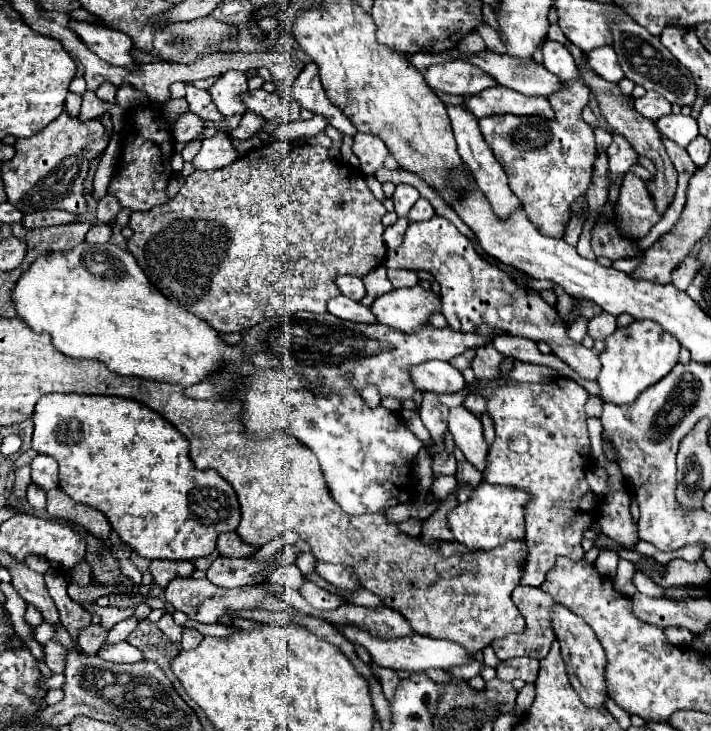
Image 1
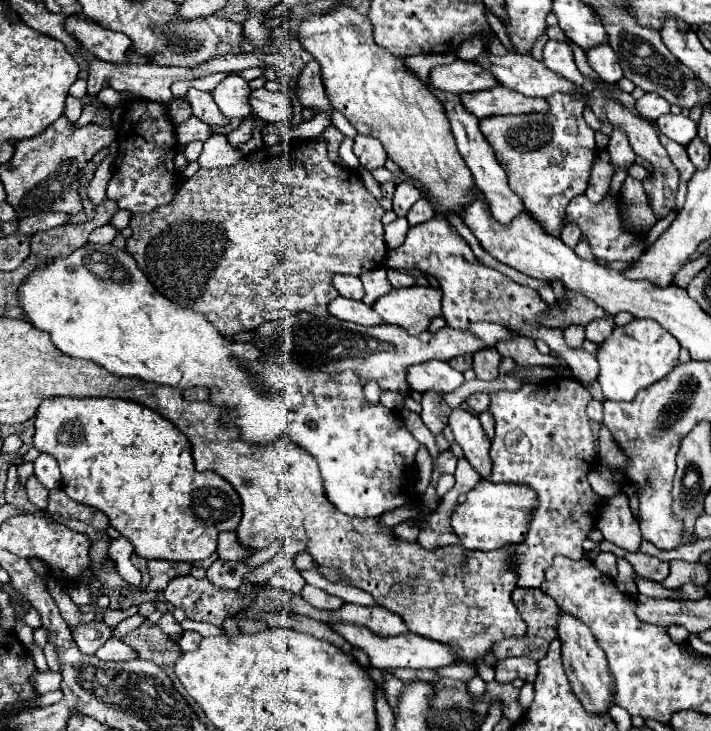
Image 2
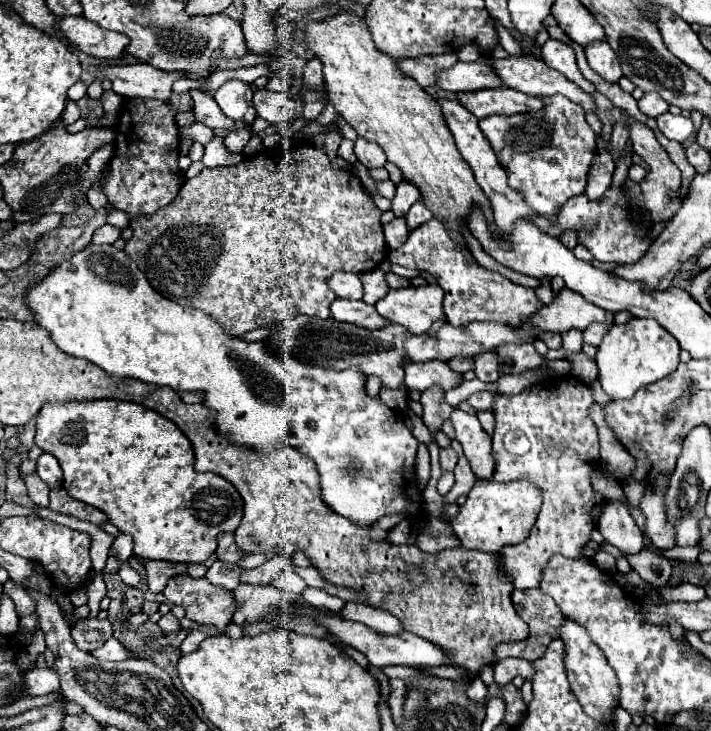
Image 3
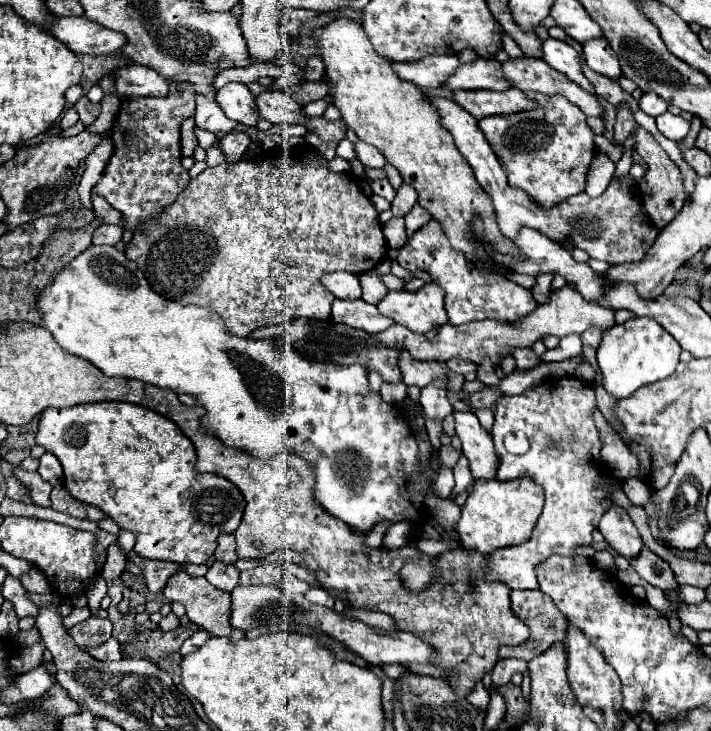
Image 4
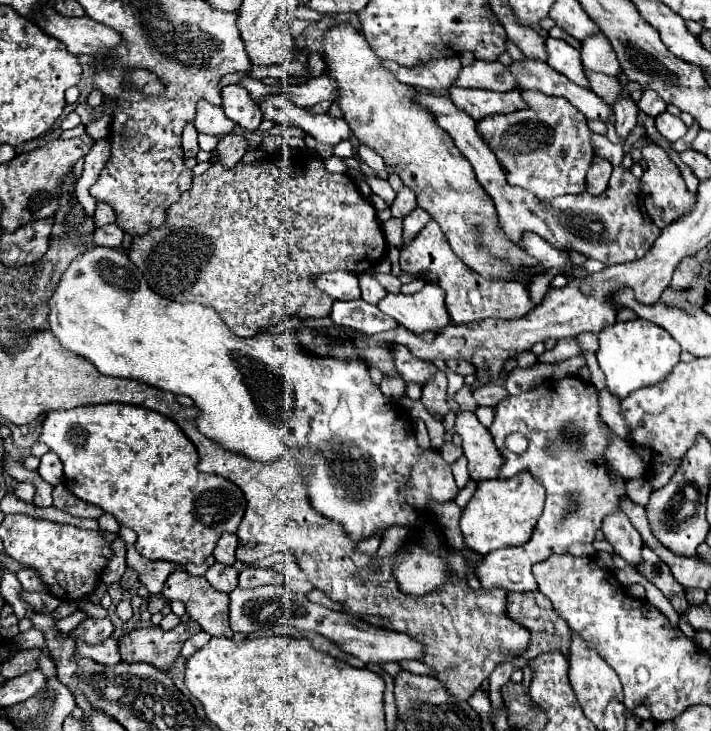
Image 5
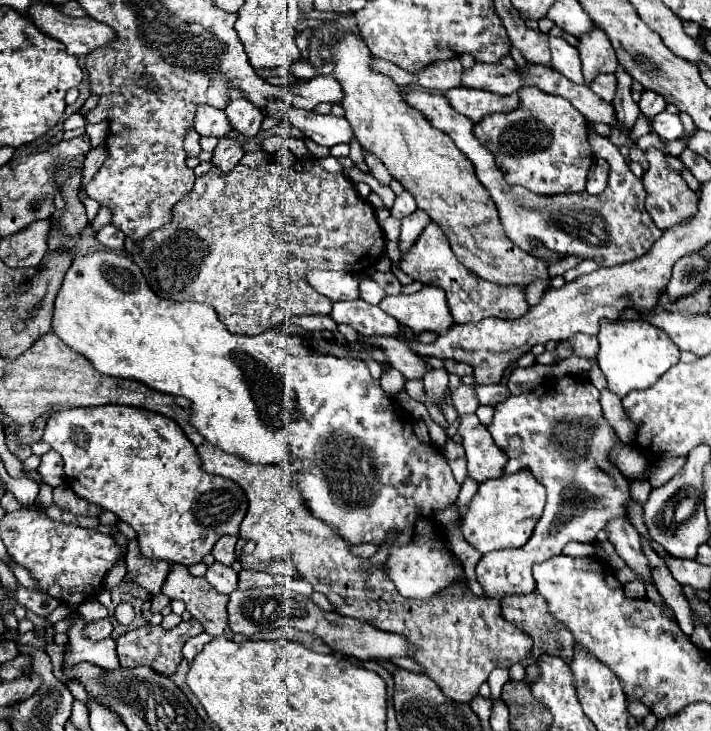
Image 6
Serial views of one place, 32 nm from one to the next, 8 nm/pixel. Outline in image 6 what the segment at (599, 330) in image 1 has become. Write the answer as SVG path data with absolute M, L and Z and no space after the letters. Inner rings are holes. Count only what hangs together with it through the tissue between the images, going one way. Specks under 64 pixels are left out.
M576 334L566 340L566 344L574 350L574 356L594 360L598 354L598 338L590 334Z

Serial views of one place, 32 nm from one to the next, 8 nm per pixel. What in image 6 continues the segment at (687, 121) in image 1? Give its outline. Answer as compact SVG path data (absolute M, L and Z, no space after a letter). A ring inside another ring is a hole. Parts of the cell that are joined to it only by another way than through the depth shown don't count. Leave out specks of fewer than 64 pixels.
M666 110L656 114L654 118L650 118L650 124L652 124L652 130L666 140L678 140L684 130L678 114L670 114Z

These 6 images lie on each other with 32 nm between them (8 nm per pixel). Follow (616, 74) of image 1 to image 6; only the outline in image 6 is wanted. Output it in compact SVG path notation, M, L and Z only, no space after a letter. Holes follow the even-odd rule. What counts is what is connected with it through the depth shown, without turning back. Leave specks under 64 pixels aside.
M596 26L588 34L582 34L578 40L578 52L582 60L582 74L586 76L586 86L594 82L598 74L614 74L616 72L616 52L608 42L608 36Z

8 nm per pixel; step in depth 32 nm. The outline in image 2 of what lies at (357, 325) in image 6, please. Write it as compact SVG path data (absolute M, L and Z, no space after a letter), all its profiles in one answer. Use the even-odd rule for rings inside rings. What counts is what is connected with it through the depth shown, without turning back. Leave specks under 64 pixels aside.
M334 298L328 306L330 314L334 318L346 320L346 322L356 322L360 326L378 326L384 324L380 322L380 316L372 310L372 306L364 304L364 302L356 302L356 300L348 300L348 298Z

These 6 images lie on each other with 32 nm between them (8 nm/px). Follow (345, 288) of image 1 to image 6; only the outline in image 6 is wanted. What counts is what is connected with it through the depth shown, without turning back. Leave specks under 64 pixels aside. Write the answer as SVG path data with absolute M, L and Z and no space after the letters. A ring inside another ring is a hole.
M310 270L310 274L306 274L306 282L316 292L320 292L326 298L330 298L332 302L356 300L358 298L358 282L348 272Z

